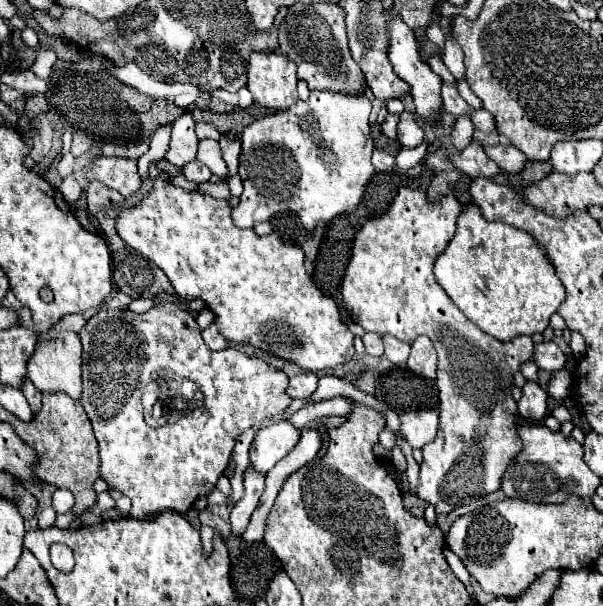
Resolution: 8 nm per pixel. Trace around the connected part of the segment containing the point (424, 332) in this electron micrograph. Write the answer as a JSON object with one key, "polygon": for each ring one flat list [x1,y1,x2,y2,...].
{"polygon":[[399,188,399,194,395,196,395,200,389,204,389,208,375,216,375,218,369,218,361,230,357,232,355,240,353,240,353,248,351,248,351,259,346,268,345,276,341,282,341,302,343,302,343,308,345,312,349,314,349,318,363,326,365,332,379,332,379,334,391,334,399,340,405,340,407,344,413,344,413,340,417,336,427,336,435,350,437,350,437,356,439,356,439,368,437,368,437,388,439,388,439,432,437,432,437,438,429,444,423,446,423,462,421,462,421,474,419,474,419,490,417,490,417,496,421,500,425,500,427,504,435,506,435,512,437,514,449,514,451,510,459,508,459,506,465,506,465,504,471,504,475,502,477,498,489,494,489,492,495,492,499,490,499,484,501,484,501,474,505,472,509,460,521,450,521,440,517,438,517,424,515,424,515,414,517,414,517,404,515,400,511,398,511,386,513,386,513,374,519,370,519,364,525,362,525,360,531,360,533,356,533,342,529,336,517,336,513,338,511,342,499,342,499,340,493,340,493,336,485,334,483,330,479,330,469,318,465,318,459,308,445,296,443,288,435,282,435,276,433,276,433,262,439,254,445,252,445,246,453,240,455,236,455,222,457,222,457,216,461,212,461,204,453,198,453,196,441,196,437,200,429,200,427,198,427,192,425,190,419,190,419,188]]}

